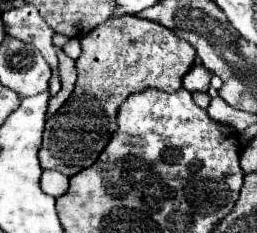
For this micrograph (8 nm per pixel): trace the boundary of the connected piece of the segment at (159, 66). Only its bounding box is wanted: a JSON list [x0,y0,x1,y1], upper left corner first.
[40,16,196,176]

